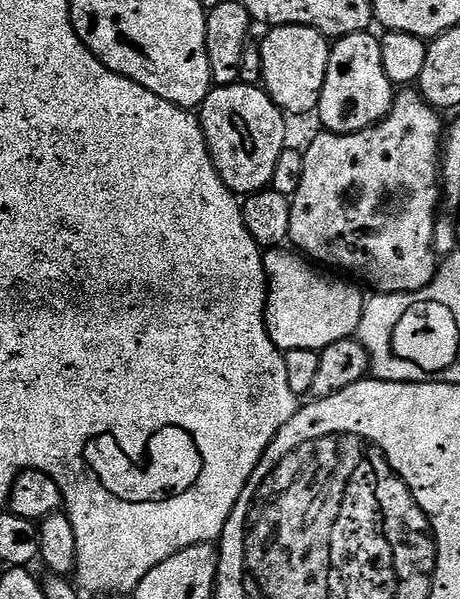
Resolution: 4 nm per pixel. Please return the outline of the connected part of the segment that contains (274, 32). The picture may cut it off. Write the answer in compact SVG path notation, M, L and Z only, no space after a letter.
M276 25L268 33L271 34L265 44L262 88L284 114L314 114L325 87L325 71L329 71L331 45L328 38L304 25Z

